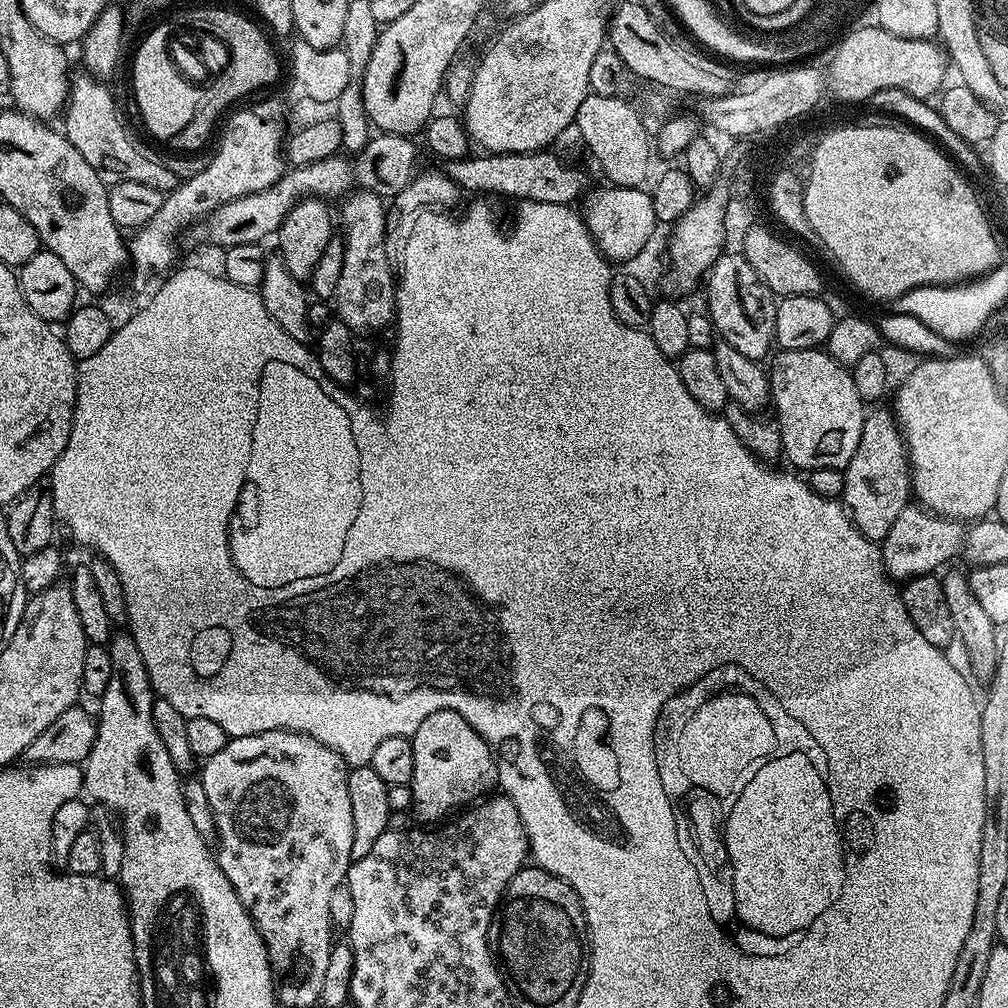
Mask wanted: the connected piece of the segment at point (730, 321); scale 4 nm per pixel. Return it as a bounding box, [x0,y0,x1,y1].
[706,254,778,361]

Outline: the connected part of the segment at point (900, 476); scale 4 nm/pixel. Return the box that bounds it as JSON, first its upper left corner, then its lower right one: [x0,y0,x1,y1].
[842,408,912,542]

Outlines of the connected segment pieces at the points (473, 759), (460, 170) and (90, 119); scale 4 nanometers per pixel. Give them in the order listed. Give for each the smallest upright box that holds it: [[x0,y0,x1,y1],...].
[[410,710,497,826],[446,150,589,205],[62,70,178,193]]

